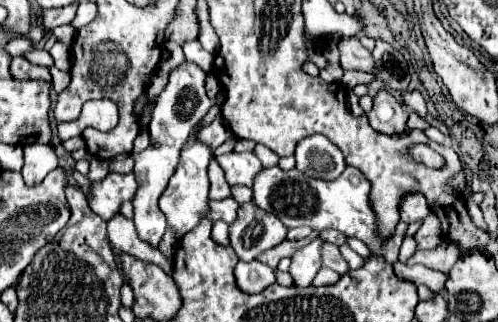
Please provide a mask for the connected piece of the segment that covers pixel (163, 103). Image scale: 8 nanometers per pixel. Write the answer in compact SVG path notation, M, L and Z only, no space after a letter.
M188 60L170 72L168 84L160 92L156 108L152 112L152 120L148 124L152 148L146 148L140 154L132 154L132 158L134 158L134 174L136 174L136 182L138 182L136 200L132 200L134 224L136 224L136 230L138 230L138 236L142 240L150 242L152 246L158 246L160 238L166 232L166 218L164 218L162 210L158 208L158 198L166 190L168 180L170 180L172 172L176 170L176 162L180 158L180 150L184 148L184 144L186 144L190 132L194 130L194 126L198 124L198 120L211 107L222 104L224 100L223 92L221 92L221 96L218 93L213 99L206 96L204 78L206 78L206 72L200 66L196 66L194 62L188 62Z

